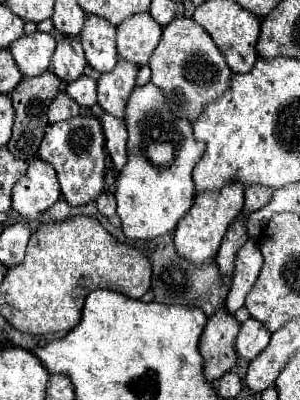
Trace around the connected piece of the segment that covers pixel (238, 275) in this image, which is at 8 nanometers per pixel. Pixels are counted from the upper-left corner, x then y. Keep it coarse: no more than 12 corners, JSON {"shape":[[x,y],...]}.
{"shape":[[250,239],[236,255],[226,309],[244,307],[254,287],[262,253]]}

